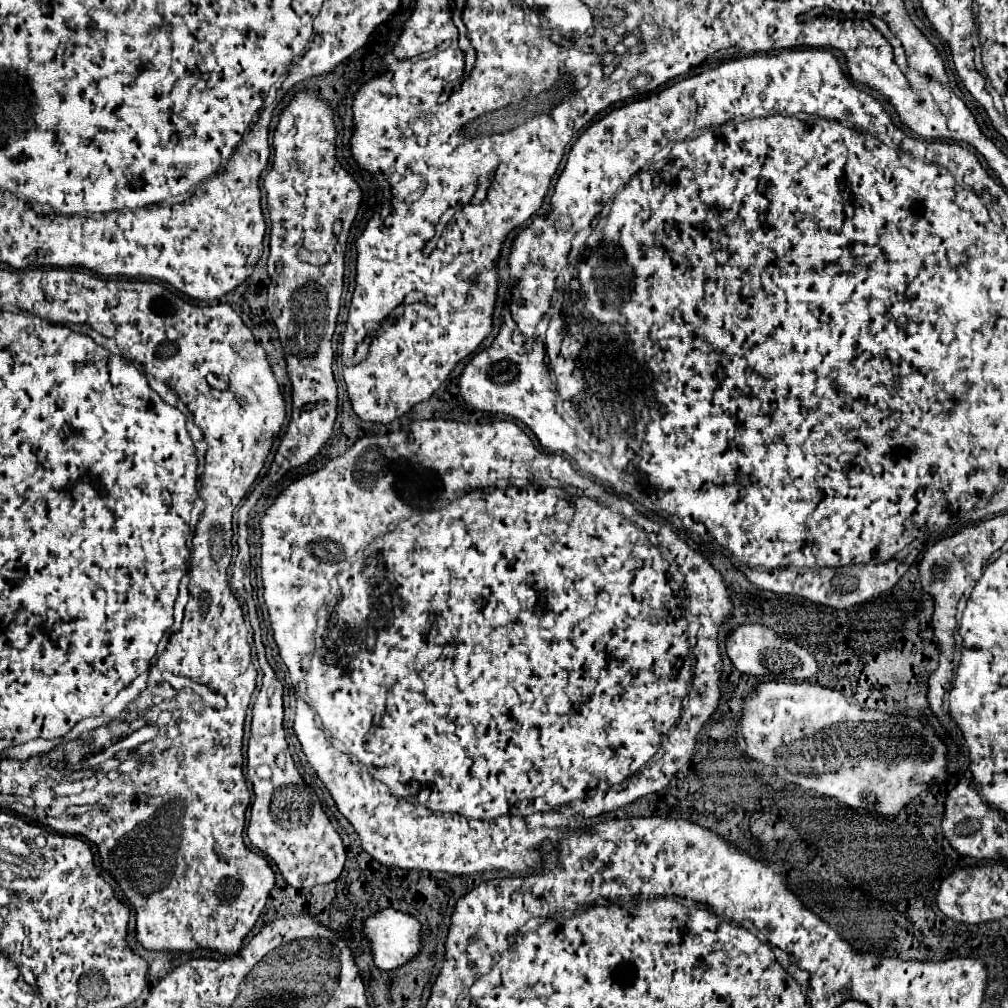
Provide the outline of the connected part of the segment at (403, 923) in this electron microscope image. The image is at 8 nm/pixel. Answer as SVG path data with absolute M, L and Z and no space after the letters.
M383 909L365 919L363 937L371 943L371 955L373 955L375 965L379 969L389 971L389 969L401 967L405 961L417 955L421 947L421 923L407 913L401 913L395 909Z

